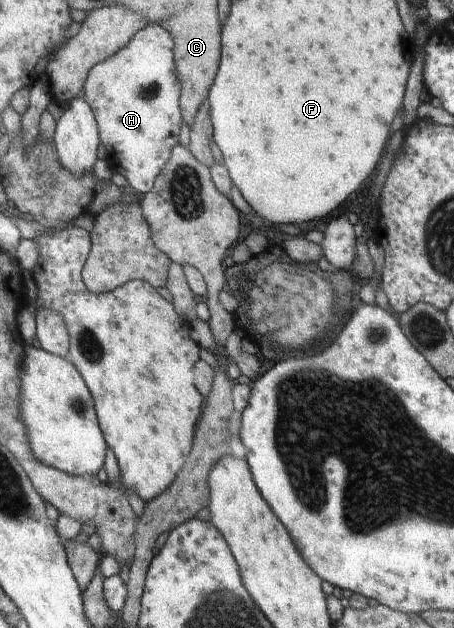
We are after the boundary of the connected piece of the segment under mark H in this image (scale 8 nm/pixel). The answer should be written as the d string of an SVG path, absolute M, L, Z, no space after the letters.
M148 24L132 38L132 41L114 57L92 68L86 85L86 101L95 111L100 128L100 137L108 151L108 165L112 173L120 173L129 187L138 195L147 194L155 186L156 178L172 157L172 152L180 143L183 108L183 90L177 70L175 39L162 24Z

